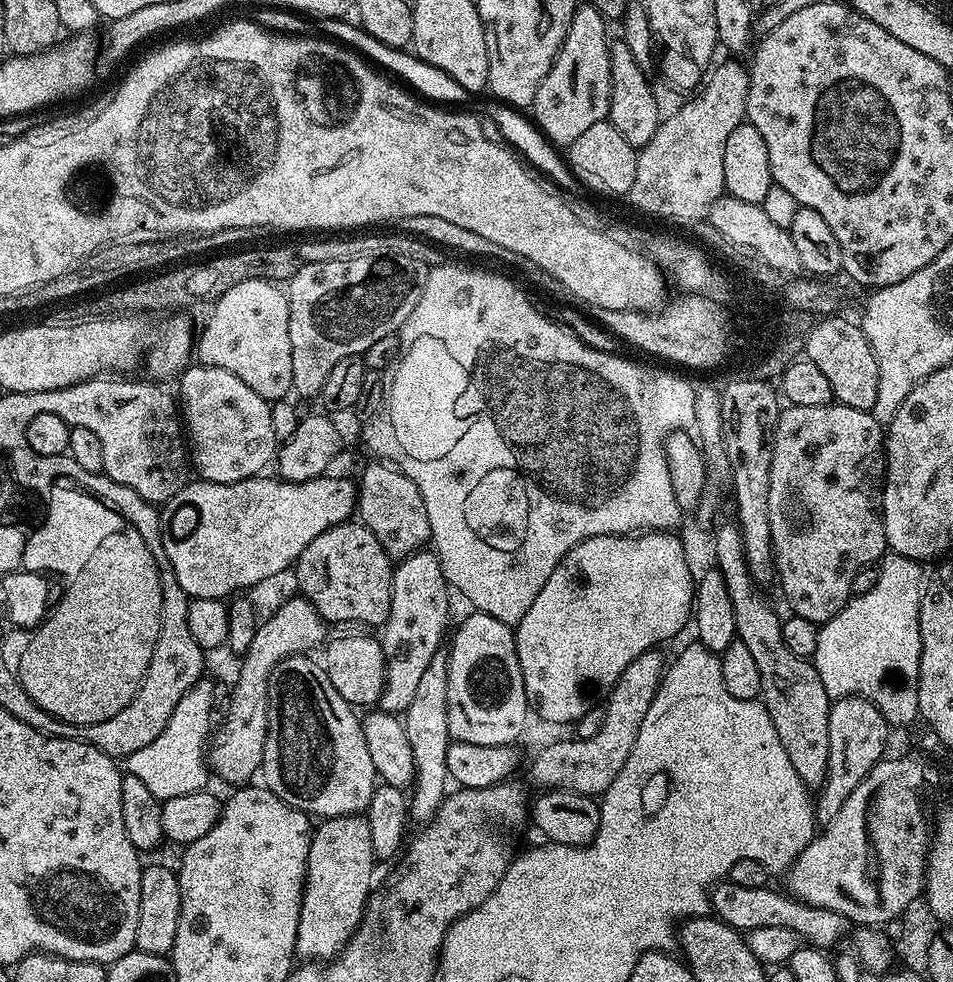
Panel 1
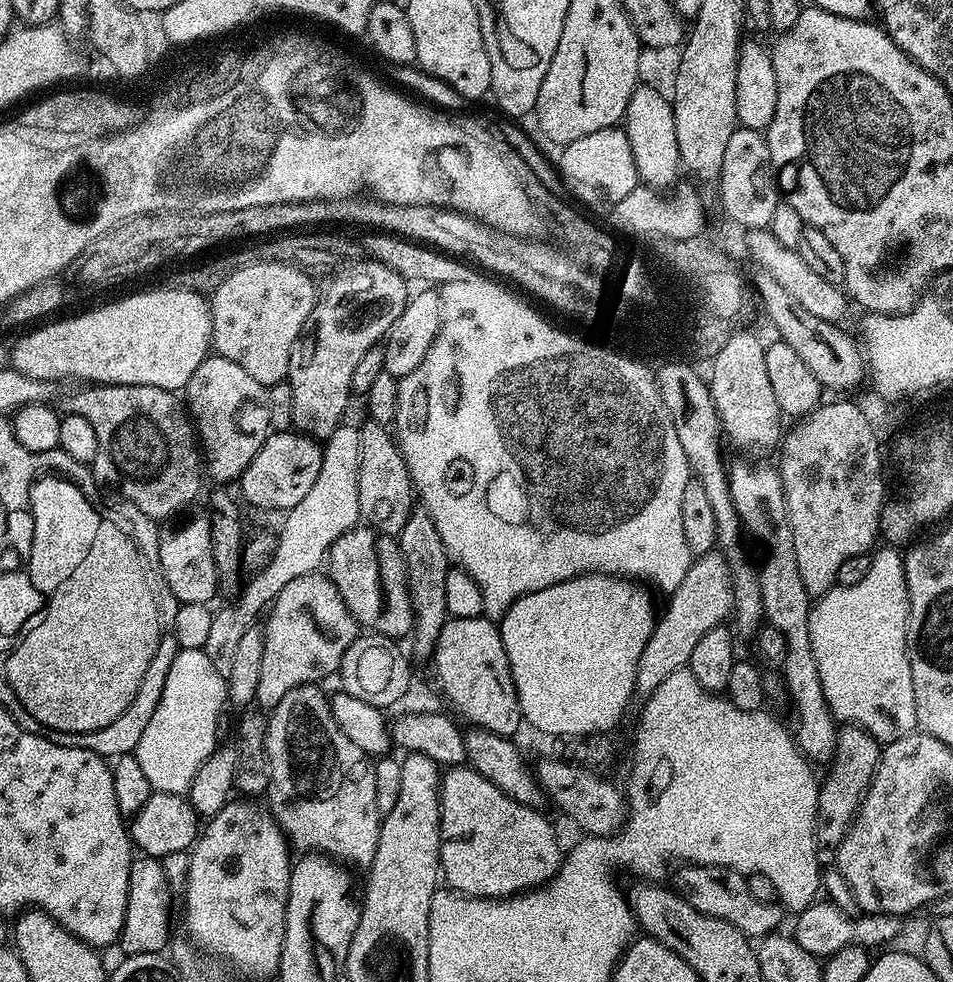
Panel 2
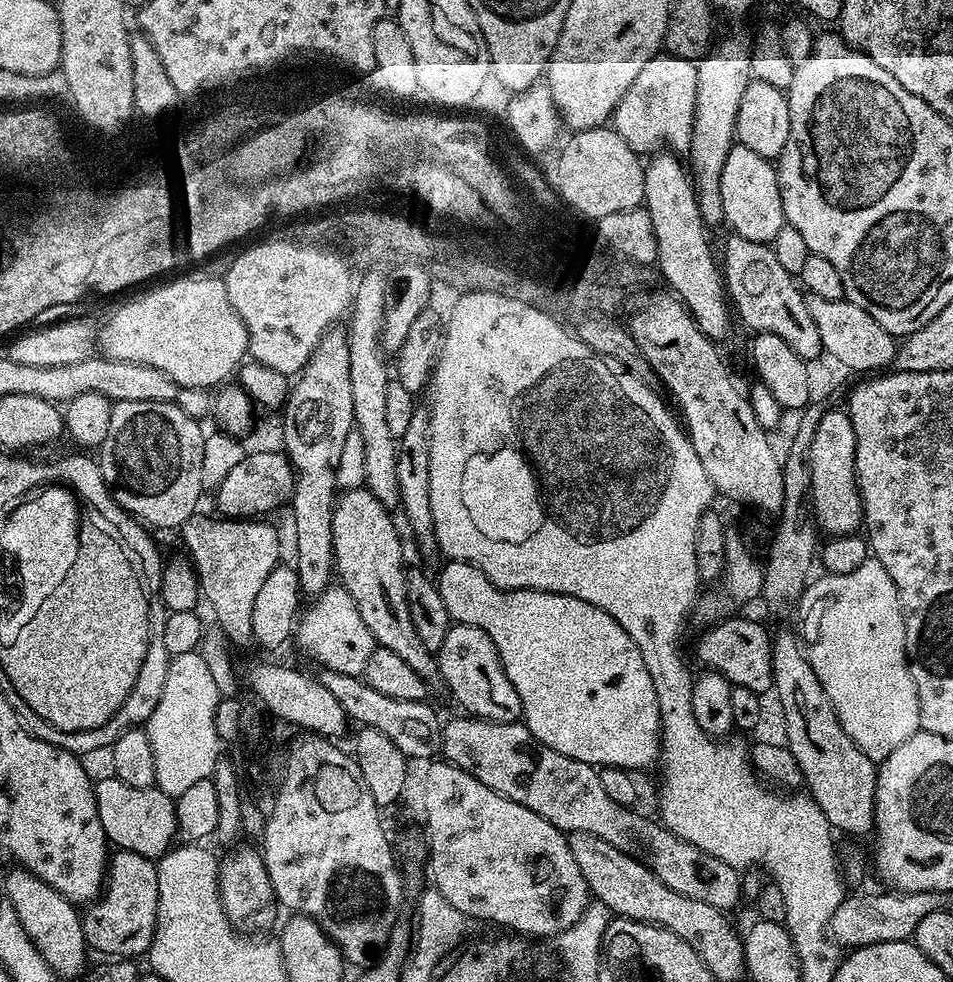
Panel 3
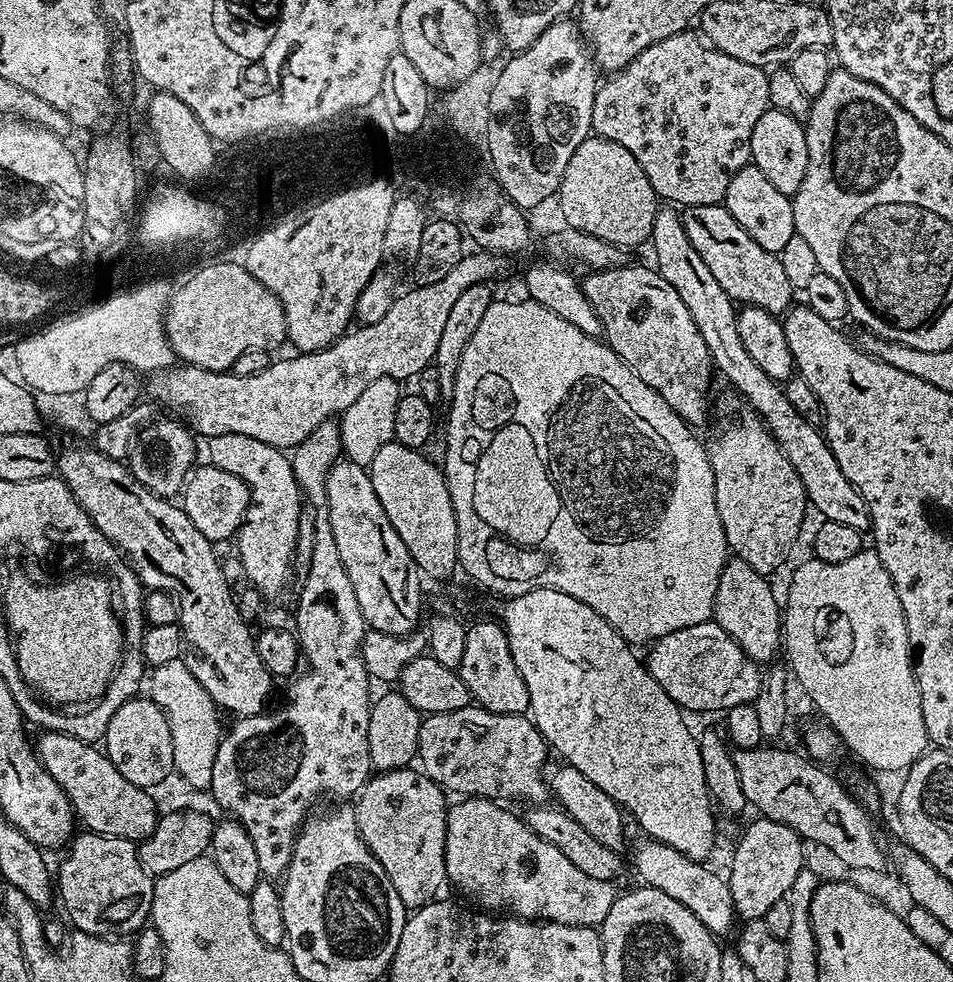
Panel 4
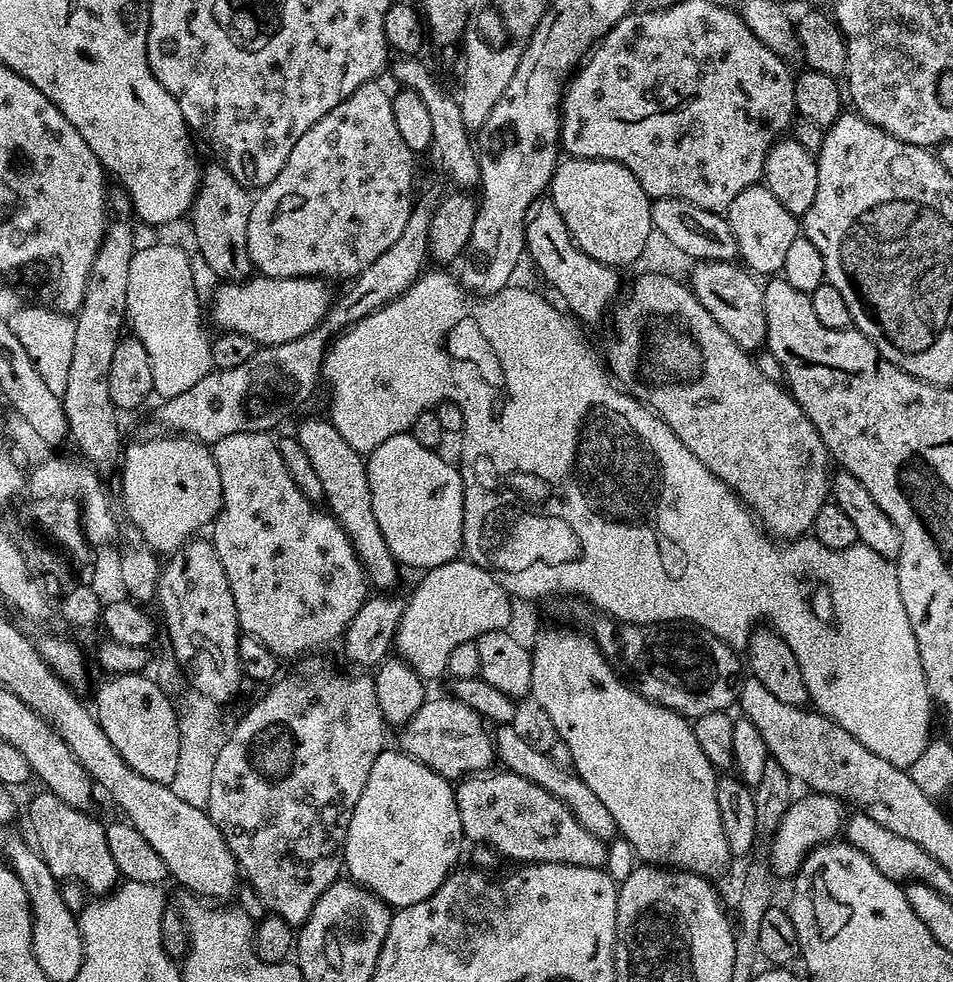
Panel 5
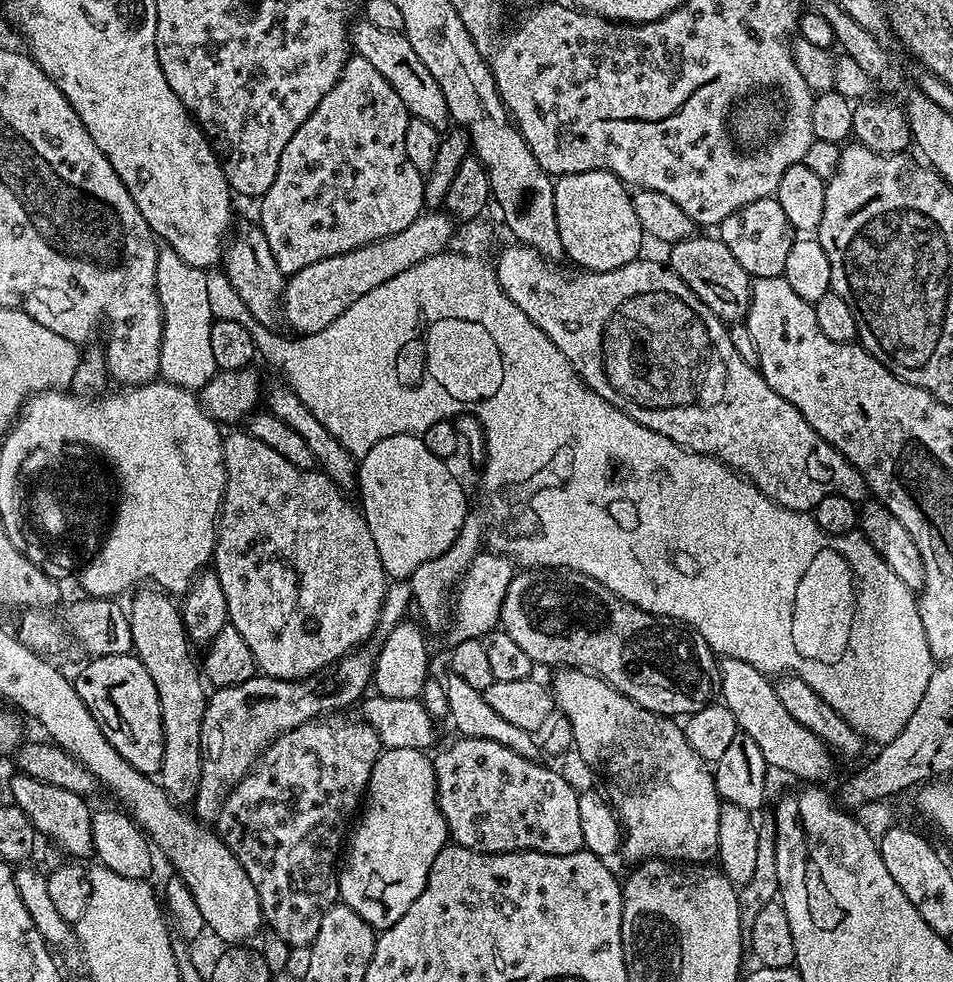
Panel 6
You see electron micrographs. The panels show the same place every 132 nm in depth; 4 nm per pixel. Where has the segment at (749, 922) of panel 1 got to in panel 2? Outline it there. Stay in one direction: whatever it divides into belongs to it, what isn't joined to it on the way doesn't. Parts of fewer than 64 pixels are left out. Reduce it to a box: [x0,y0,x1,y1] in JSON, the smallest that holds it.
[675,864,786,938]

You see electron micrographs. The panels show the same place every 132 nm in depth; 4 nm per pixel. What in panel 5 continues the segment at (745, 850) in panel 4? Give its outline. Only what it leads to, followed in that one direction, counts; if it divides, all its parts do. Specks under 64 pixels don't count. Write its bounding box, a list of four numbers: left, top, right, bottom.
[766,791,846,878]

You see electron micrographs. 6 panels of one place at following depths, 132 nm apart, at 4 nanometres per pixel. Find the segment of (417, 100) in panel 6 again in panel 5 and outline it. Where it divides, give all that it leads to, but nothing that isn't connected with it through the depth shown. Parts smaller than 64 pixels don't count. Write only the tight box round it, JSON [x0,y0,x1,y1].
[390,54,480,190]

